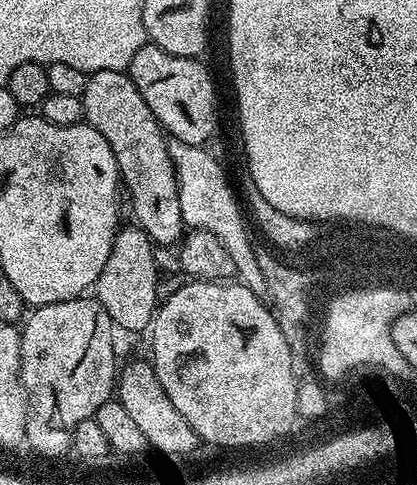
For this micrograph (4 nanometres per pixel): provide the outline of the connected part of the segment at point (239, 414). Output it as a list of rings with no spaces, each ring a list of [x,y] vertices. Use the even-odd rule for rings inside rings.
[[[188,281],[174,297],[163,300],[157,306],[156,314],[150,328],[152,335],[152,355],[150,362],[154,373],[158,373],[158,381],[162,381],[162,389],[166,389],[166,397],[186,421],[190,421],[190,429],[198,433],[198,437],[205,444],[213,443],[216,447],[256,447],[259,443],[272,443],[275,439],[280,439],[292,427],[292,422],[297,422],[296,413],[296,379],[297,364],[293,362],[290,346],[286,337],[283,336],[279,321],[275,314],[270,310],[269,304],[261,296],[254,294],[249,287],[244,286],[239,281],[225,282],[199,282]]]

